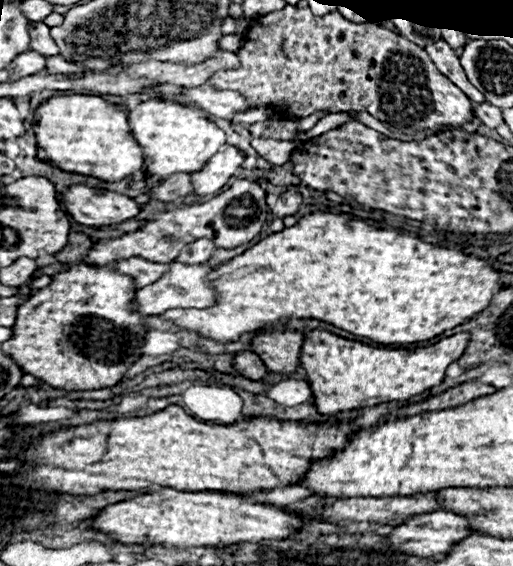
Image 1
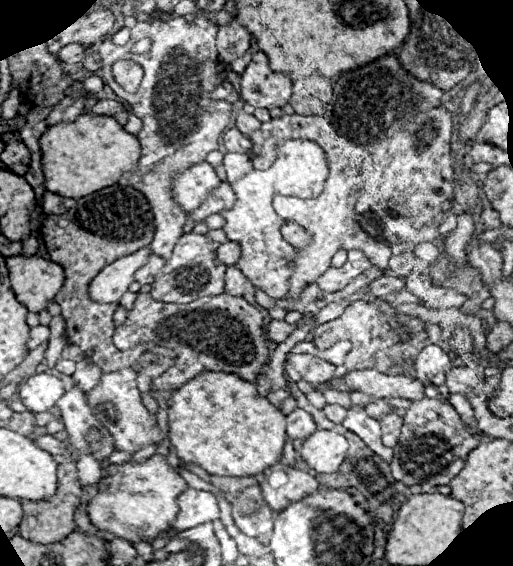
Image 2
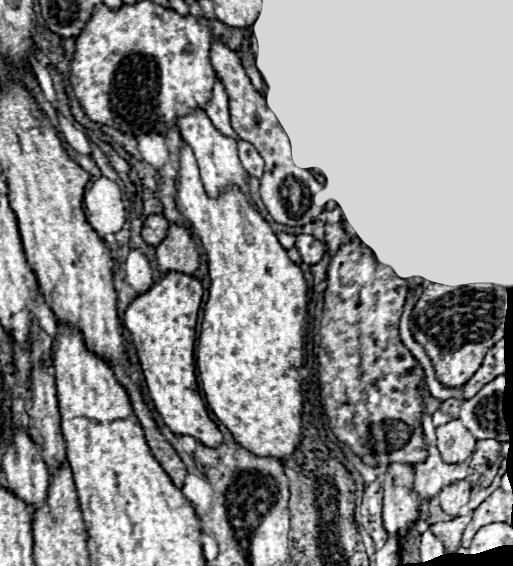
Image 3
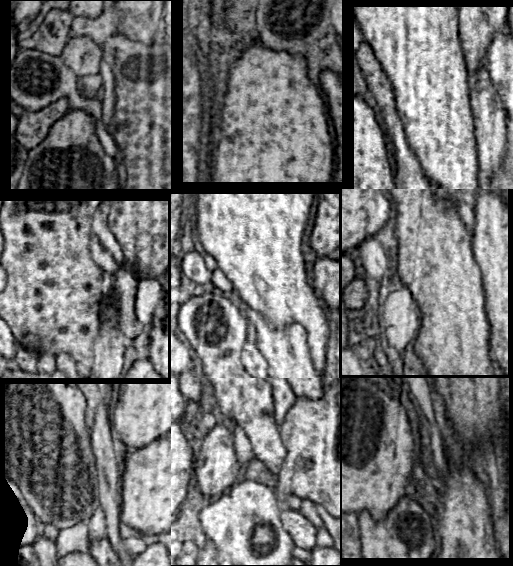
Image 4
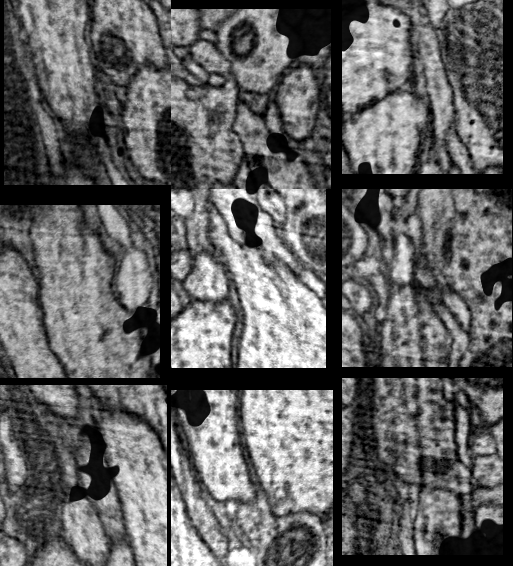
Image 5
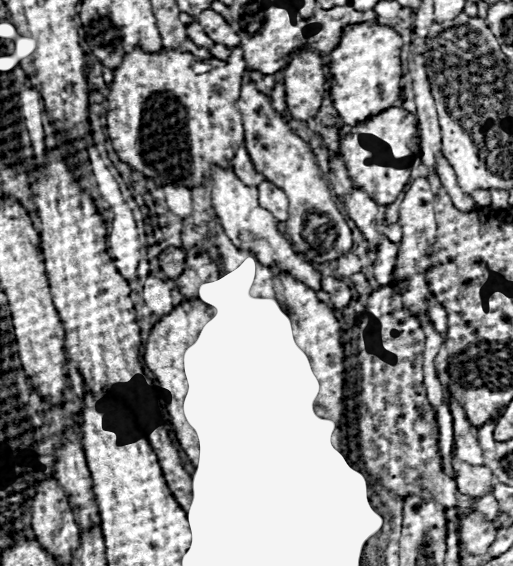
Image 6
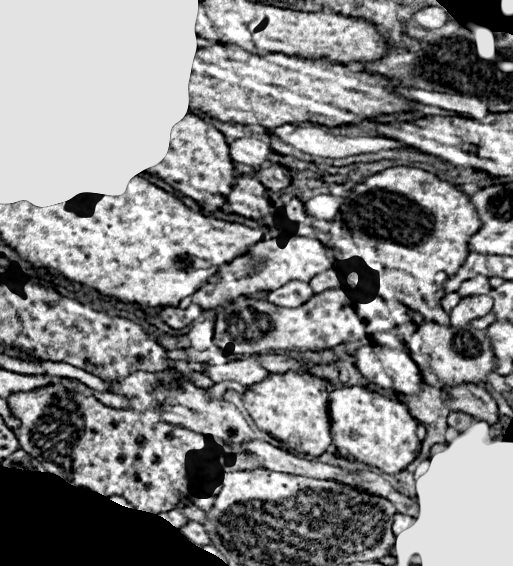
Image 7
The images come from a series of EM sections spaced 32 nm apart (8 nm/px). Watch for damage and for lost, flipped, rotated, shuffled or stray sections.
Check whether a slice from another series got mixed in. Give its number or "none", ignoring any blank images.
2

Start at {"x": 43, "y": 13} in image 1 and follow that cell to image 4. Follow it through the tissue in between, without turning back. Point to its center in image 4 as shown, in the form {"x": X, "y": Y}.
{"x": 45, "y": 549}

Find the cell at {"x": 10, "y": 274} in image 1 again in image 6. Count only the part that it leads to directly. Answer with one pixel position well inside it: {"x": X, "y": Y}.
{"x": 219, "y": 30}

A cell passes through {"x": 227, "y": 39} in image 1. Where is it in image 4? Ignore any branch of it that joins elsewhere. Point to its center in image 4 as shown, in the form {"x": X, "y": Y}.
{"x": 47, "y": 363}

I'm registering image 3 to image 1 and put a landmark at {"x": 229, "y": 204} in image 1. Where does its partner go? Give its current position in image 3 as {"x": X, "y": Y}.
{"x": 298, "y": 182}

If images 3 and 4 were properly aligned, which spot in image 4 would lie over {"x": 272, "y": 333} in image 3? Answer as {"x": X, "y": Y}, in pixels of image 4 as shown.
{"x": 249, "y": 177}

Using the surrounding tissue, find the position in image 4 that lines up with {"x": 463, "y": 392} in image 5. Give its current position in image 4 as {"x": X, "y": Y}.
{"x": 106, "y": 150}

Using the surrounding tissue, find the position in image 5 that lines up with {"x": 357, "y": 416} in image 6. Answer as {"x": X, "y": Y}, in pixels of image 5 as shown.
{"x": 372, "y": 412}

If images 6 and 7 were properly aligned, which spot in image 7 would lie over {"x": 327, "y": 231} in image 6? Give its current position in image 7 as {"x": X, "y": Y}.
{"x": 242, "y": 332}

